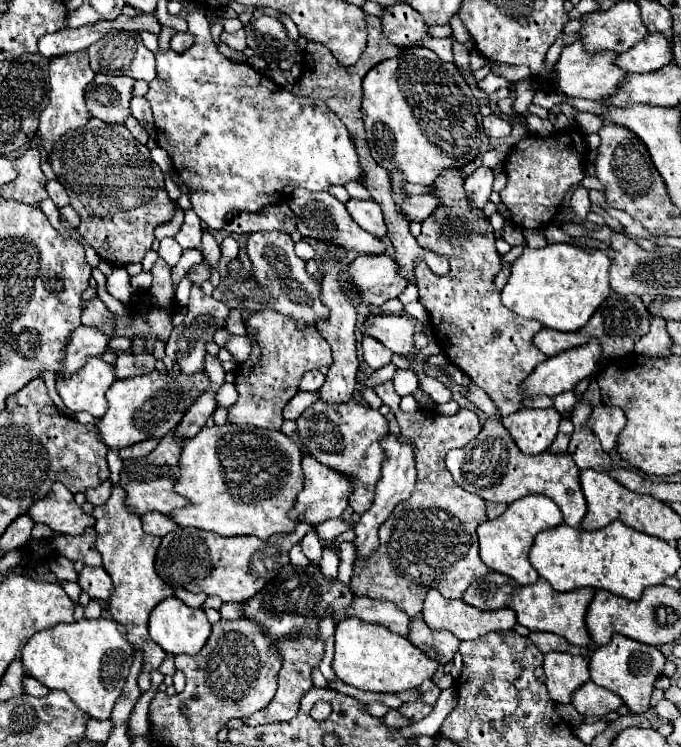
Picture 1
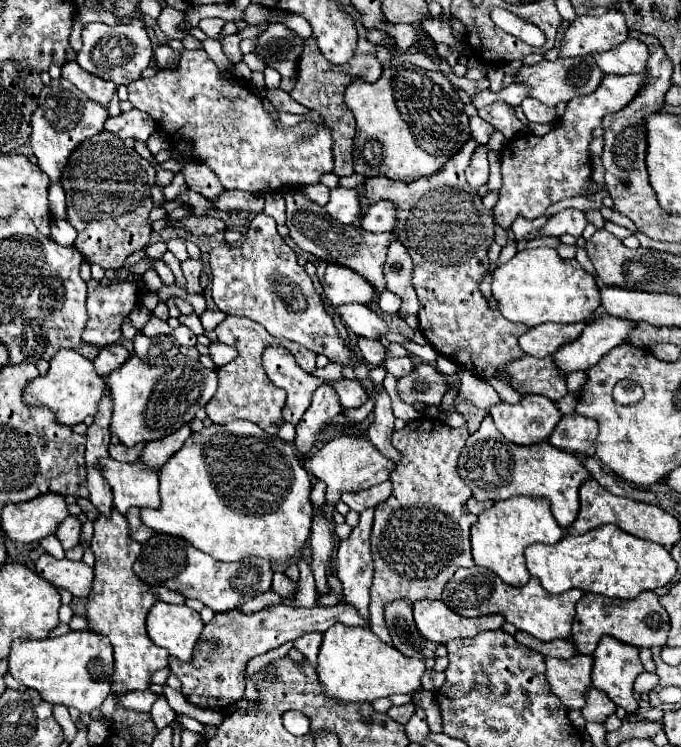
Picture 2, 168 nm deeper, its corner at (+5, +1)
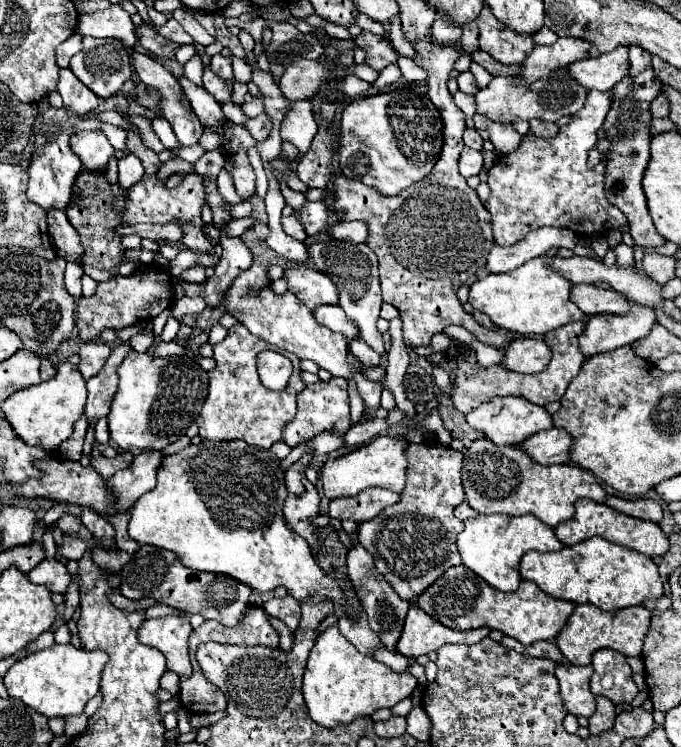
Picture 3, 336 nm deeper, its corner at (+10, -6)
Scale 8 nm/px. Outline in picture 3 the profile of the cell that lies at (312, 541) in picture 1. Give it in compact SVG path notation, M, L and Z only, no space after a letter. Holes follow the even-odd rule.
M284 596L282 600L268 600L264 602L264 610L274 616L280 618L292 632L298 628L298 620L300 620L300 604L294 600L294 596Z

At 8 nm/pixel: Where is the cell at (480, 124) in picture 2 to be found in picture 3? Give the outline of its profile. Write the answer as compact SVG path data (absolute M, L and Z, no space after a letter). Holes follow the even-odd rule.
M466 128L464 130L464 144L468 146L468 148L474 148L474 150L482 150L482 136L478 134L478 130L476 128Z

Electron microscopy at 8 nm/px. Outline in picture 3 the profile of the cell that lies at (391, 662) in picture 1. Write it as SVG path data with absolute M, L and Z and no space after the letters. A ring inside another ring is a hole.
M338 626L326 628L318 638L308 656L308 666L304 672L304 700L308 714L314 722L326 728L352 722L354 718L366 714L370 716L378 708L392 708L400 700L408 698L418 680L406 672L394 672L390 666L366 656L354 648L338 630Z

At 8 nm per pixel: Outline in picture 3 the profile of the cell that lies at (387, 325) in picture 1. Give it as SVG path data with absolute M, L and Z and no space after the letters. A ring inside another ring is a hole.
M320 306L318 310L314 310L314 318L318 320L318 324L330 328L332 332L346 336L348 340L358 338L358 328L350 324L350 318L344 314L340 306Z

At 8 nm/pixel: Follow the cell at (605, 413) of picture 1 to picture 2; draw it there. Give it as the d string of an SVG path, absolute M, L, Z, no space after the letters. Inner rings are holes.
M573 413L573 415L561 417L553 435L549 435L547 441L561 451L585 453L587 457L593 457L595 455L595 439L597 439L595 421Z

